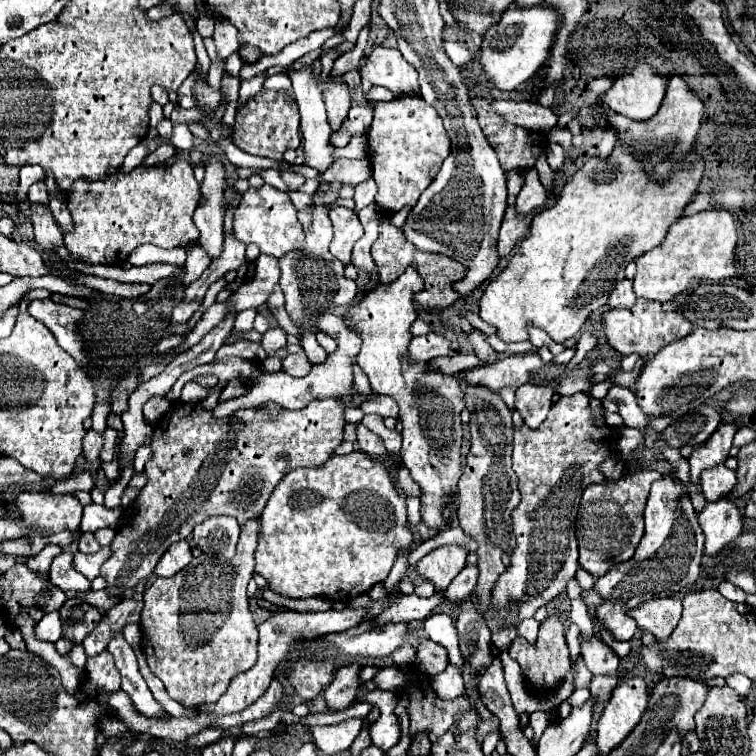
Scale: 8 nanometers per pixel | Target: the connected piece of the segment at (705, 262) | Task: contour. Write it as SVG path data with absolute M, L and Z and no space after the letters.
M708 210L688 218L680 218L670 226L668 236L660 246L636 258L638 272L634 276L634 294L646 300L668 302L676 294L688 292L700 280L718 282L724 278L732 278L736 274L734 246L736 226L728 210Z

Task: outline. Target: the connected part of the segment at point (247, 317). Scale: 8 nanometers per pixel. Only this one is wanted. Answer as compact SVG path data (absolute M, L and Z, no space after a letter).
M242 310L238 316L236 316L236 322L234 322L234 328L232 328L232 334L238 334L240 340L246 332L254 330L252 324L254 324L254 316L256 316L256 310Z

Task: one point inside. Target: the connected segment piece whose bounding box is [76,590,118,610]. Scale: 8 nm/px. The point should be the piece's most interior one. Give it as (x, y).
(100, 599)

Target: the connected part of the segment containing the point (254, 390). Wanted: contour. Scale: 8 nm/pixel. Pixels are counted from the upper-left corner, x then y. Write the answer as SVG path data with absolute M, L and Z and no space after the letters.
M324 314L322 318L318 318L314 322L316 330L332 336L336 342L338 342L338 348L336 352L328 354L326 362L322 364L314 364L310 374L304 376L304 378L294 378L286 372L276 372L276 374L262 374L260 378L254 380L252 388L240 396L240 398L232 398L228 402L222 402L214 408L214 416L216 418L226 418L230 416L232 412L240 410L240 408L254 408L258 404L264 404L264 402L276 402L276 404L282 404L286 406L286 410L298 410L302 406L306 406L308 400L314 400L314 398L336 398L336 400L344 400L348 402L350 398L350 390L352 390L352 362L360 350L360 334L356 334L356 330L352 330L352 326L346 324L344 316L334 316L334 314Z

